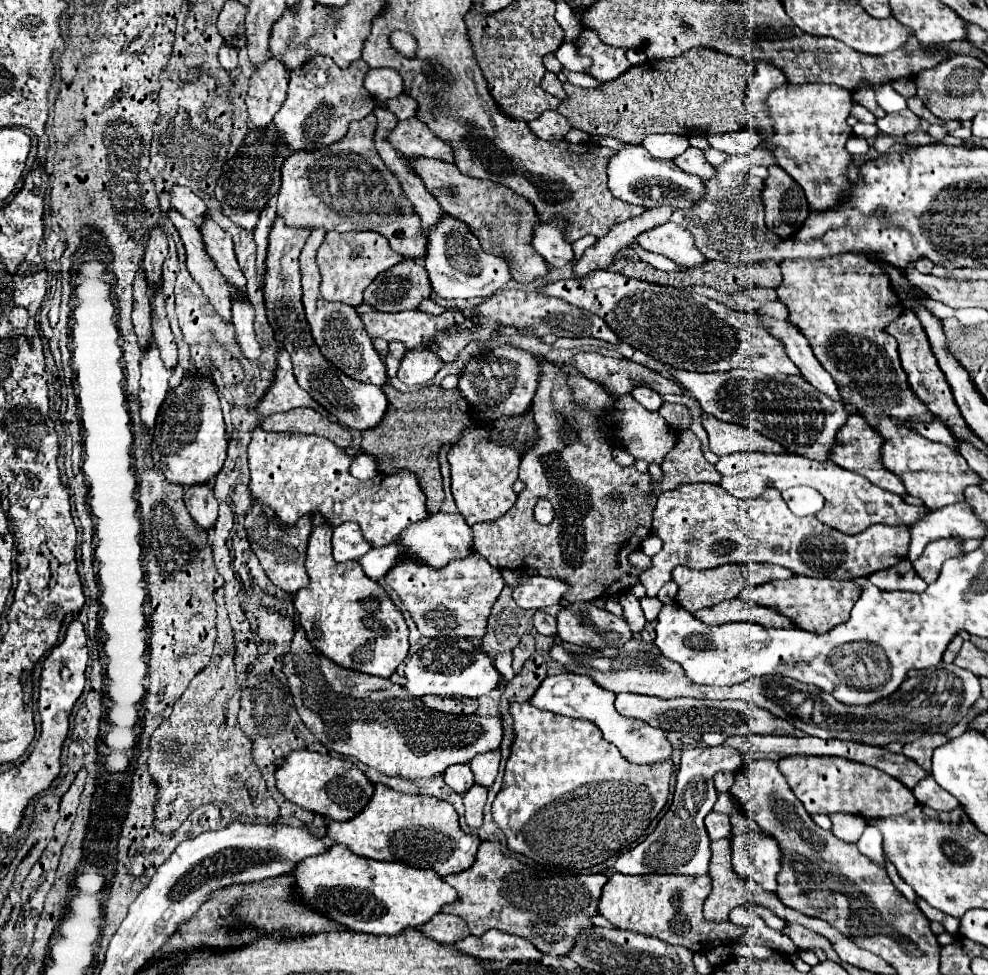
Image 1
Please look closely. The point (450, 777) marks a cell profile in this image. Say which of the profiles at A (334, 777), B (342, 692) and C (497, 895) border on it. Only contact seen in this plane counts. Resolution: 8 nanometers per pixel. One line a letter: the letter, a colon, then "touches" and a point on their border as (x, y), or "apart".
A: apart
B: touches (454, 764)
C: apart

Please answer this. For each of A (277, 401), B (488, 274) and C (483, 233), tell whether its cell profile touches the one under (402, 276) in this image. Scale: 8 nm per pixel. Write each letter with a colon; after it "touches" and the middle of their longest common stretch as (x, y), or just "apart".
A: apart
B: touches (427, 274)
C: apart

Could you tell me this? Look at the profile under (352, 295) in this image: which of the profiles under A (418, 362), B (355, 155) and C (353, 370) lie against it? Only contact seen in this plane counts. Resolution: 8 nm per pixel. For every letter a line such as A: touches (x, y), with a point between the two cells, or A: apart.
A: apart
B: touches (371, 231)
C: touches (321, 279)

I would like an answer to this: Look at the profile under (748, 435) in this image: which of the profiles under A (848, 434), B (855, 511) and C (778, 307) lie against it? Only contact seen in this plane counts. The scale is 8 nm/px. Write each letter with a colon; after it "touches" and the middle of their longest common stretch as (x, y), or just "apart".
A: apart
B: touches (743, 450)
C: apart

